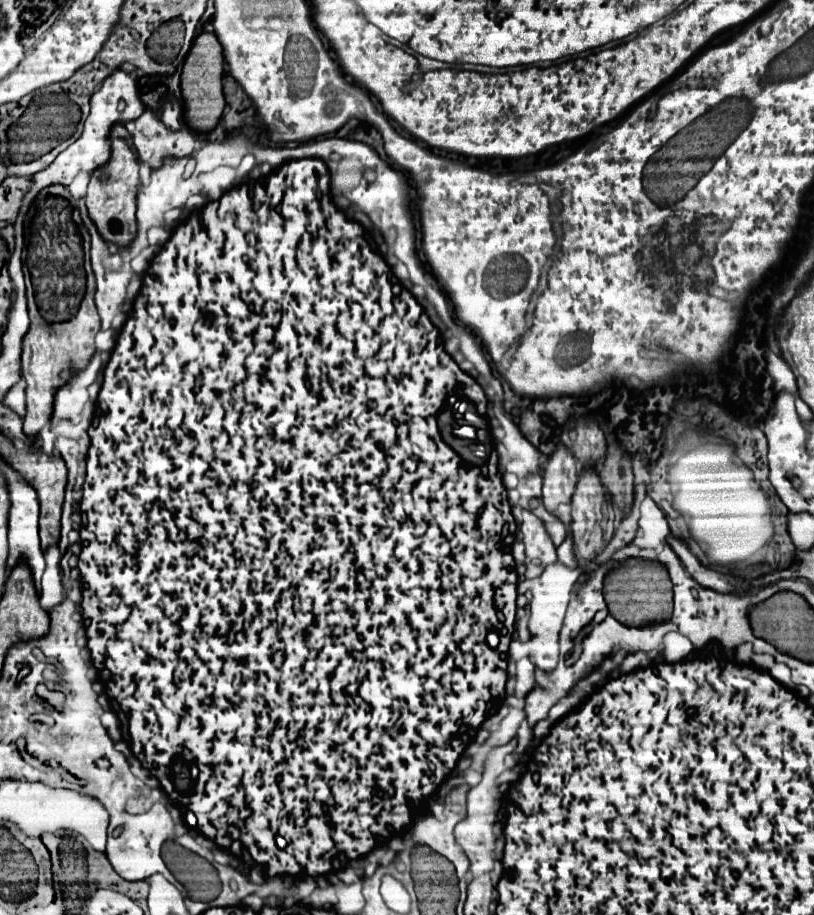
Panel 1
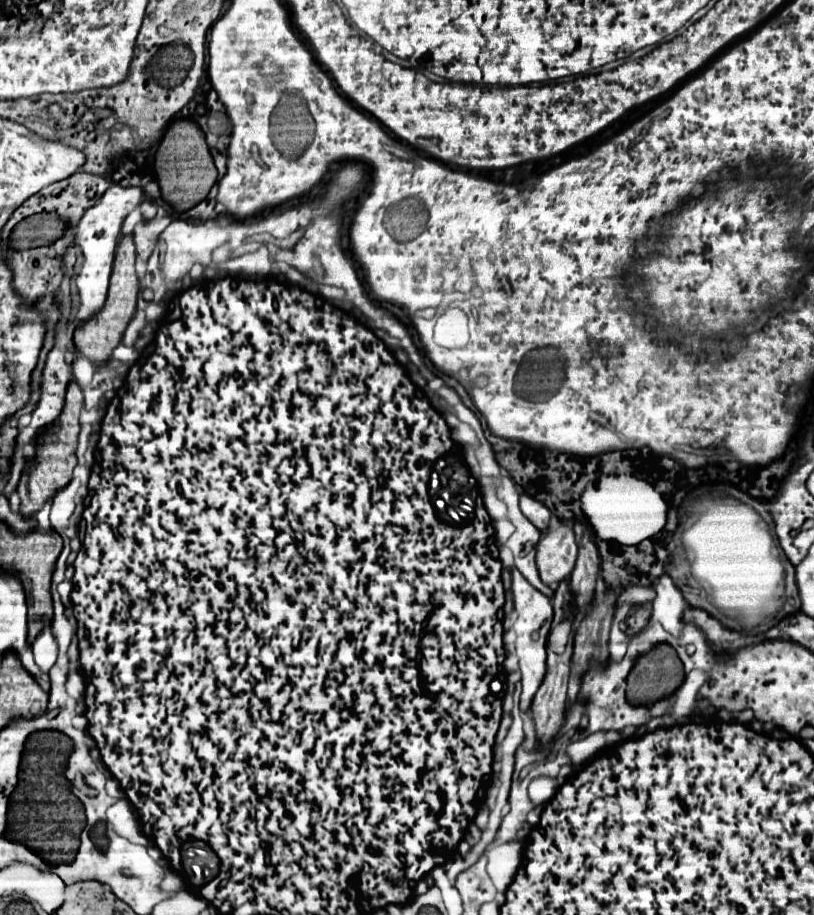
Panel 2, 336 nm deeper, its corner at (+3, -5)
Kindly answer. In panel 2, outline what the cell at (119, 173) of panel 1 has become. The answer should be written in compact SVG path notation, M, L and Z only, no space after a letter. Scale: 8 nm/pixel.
M129 233L129 235L119 237L109 295L107 295L105 305L101 307L101 313L97 313L97 317L93 317L93 321L85 321L85 325L79 325L75 329L77 351L87 355L93 363L107 361L111 357L113 349L121 343L121 335L135 313L137 295L139 295L139 279L137 279L137 271L135 271L135 243L133 243L133 235Z

